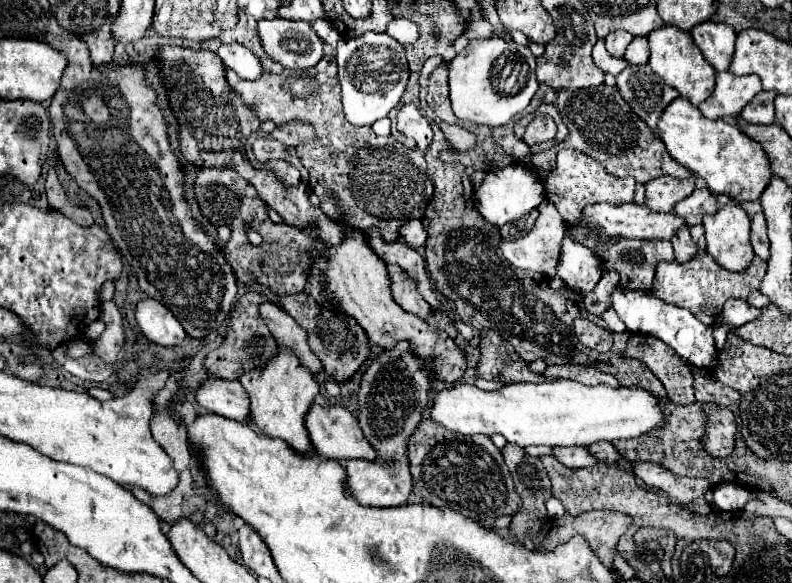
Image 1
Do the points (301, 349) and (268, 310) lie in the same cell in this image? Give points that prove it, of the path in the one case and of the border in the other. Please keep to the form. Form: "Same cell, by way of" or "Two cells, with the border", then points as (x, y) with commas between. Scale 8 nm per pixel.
Same cell, by way of (286, 331)

